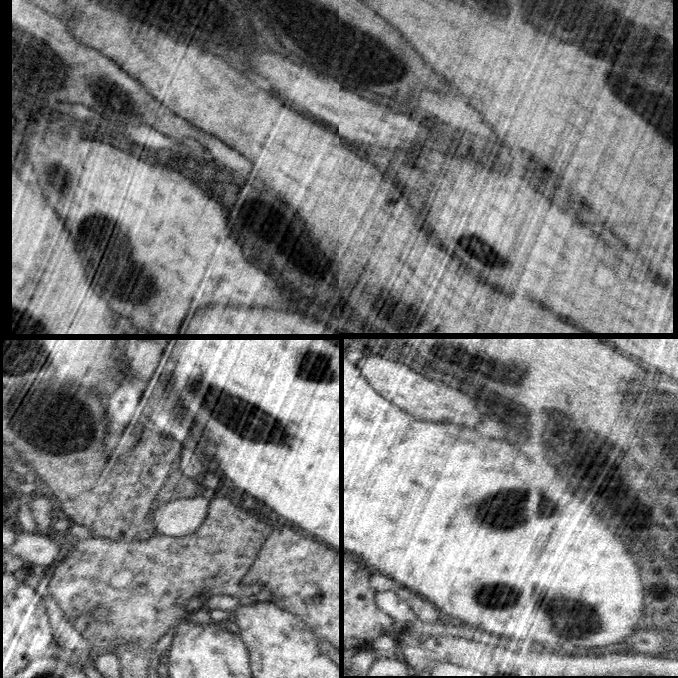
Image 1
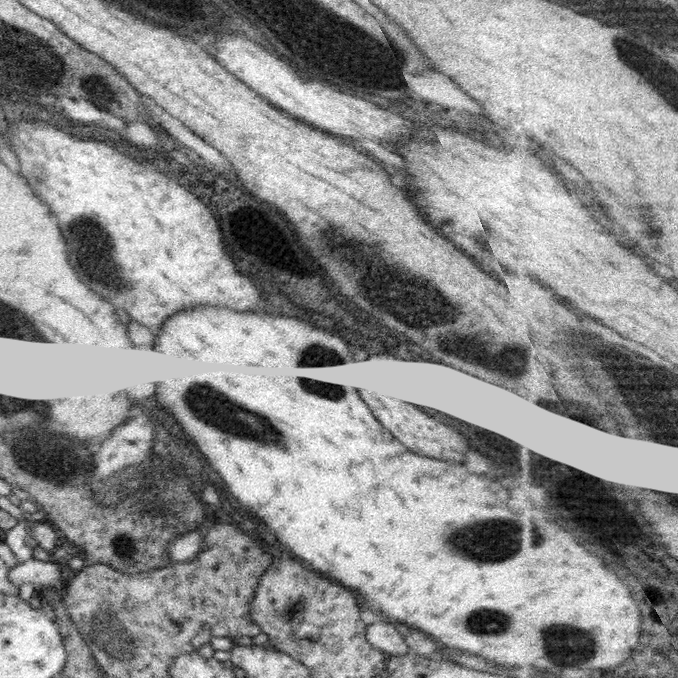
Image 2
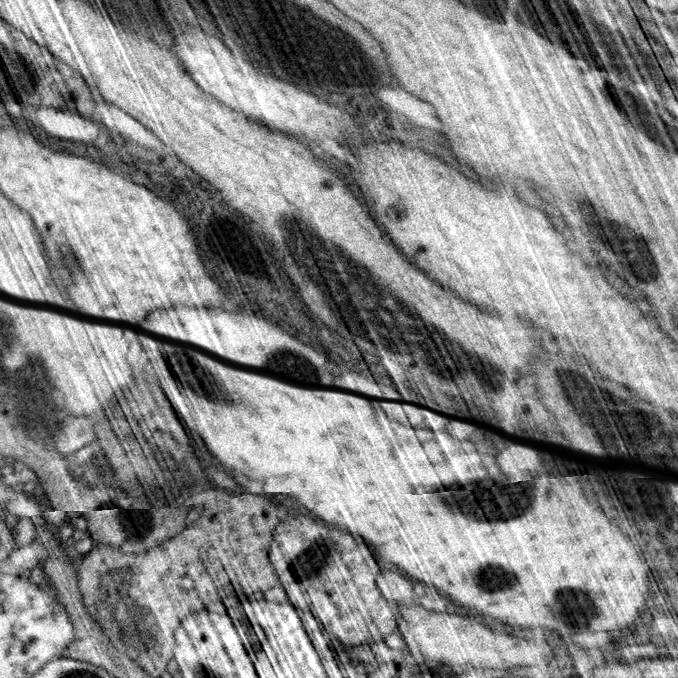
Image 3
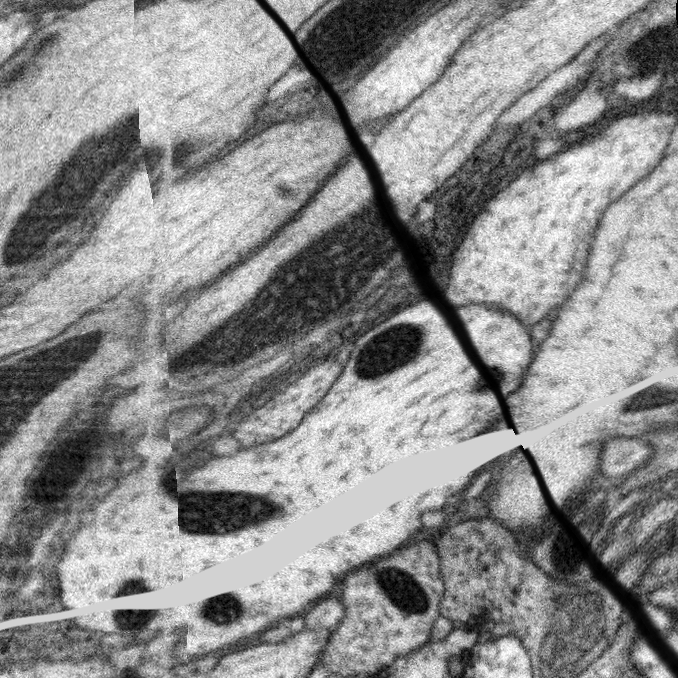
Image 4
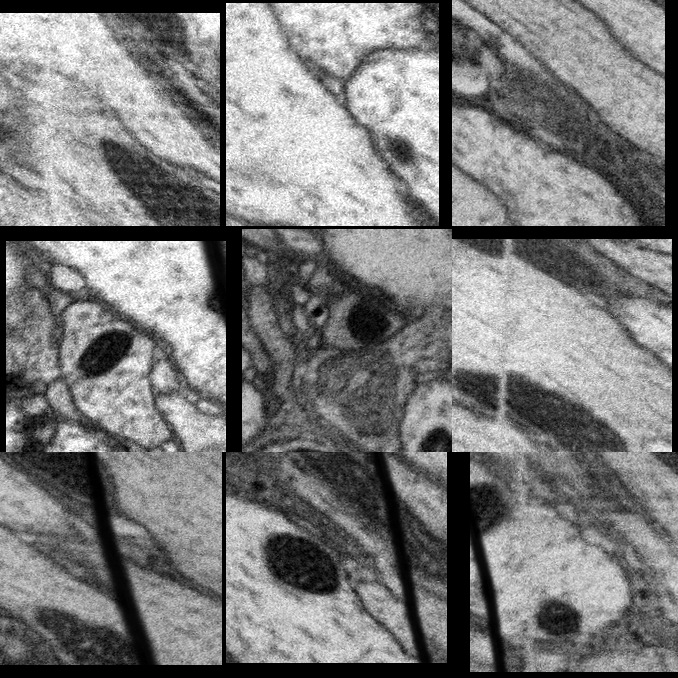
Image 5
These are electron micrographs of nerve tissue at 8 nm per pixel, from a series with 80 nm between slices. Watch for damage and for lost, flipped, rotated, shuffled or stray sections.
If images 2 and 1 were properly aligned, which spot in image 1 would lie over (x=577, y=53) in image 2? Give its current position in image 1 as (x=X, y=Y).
(x=567, y=80)

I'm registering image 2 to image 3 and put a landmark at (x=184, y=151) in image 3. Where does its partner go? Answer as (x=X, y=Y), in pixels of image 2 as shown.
(x=205, y=138)

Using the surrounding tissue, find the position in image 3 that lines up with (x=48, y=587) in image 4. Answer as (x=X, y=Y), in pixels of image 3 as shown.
(x=653, y=586)

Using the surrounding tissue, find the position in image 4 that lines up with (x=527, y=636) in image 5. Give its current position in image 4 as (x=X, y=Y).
(x=168, y=624)

